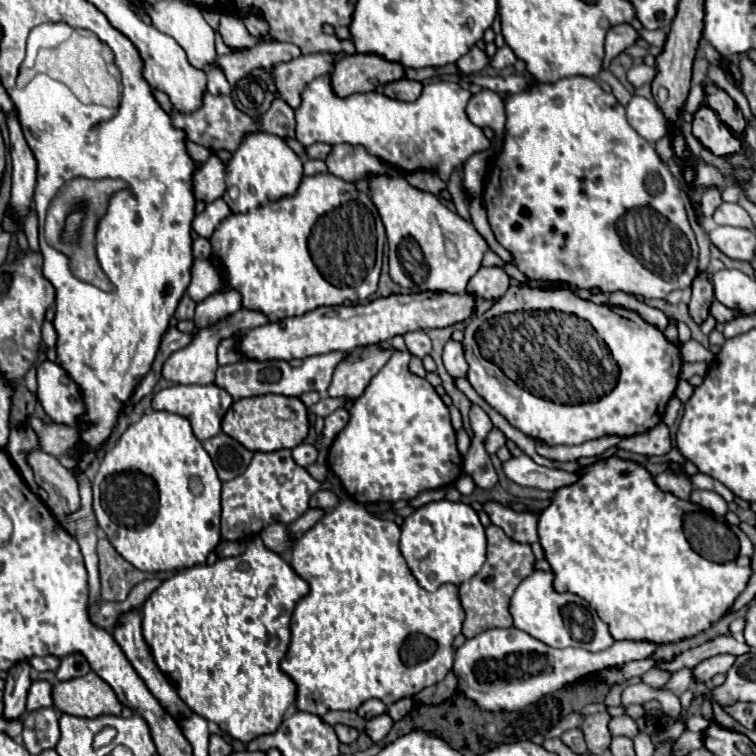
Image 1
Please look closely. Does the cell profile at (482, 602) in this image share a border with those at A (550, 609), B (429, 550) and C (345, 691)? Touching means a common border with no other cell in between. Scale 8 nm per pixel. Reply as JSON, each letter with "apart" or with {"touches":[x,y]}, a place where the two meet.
{"A":{"touches":[513,594]},"B":{"touches":[483,562]},"C":{"touches":[461,607]}}

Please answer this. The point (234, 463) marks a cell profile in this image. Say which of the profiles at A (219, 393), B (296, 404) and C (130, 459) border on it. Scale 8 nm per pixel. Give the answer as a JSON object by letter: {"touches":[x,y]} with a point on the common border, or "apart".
{"A":{"touches":[213,437]},"B":{"touches":[238,441]},"C":{"touches":[212,462]}}

